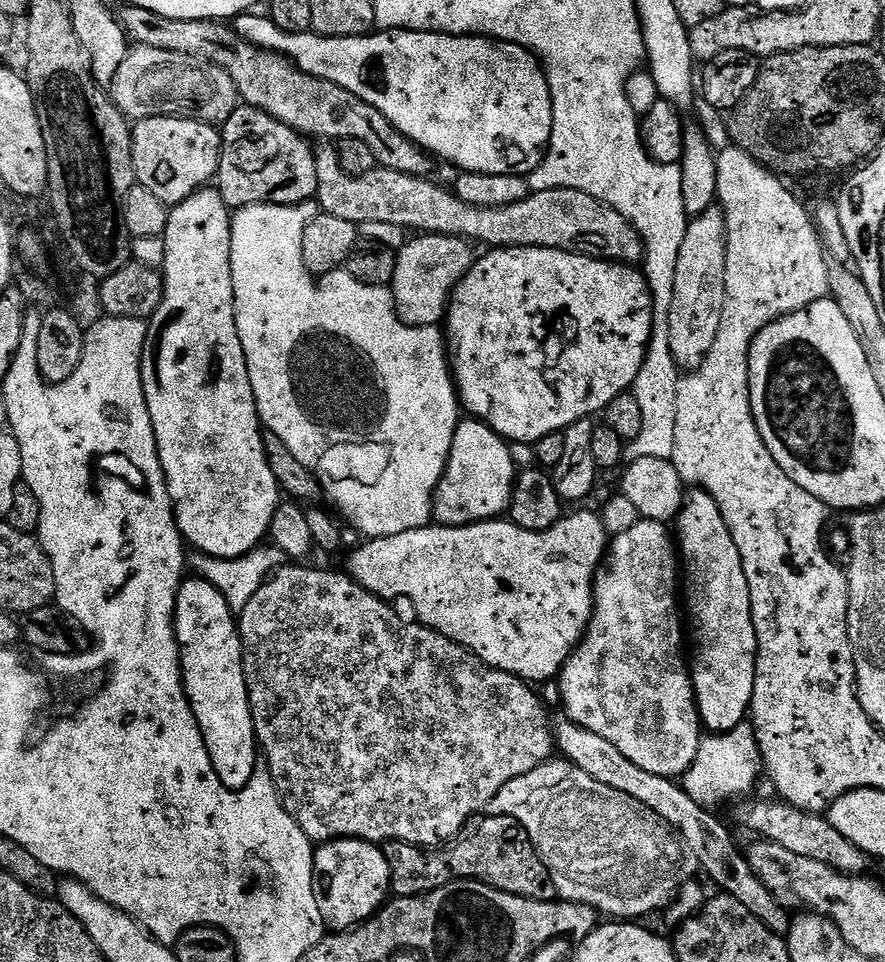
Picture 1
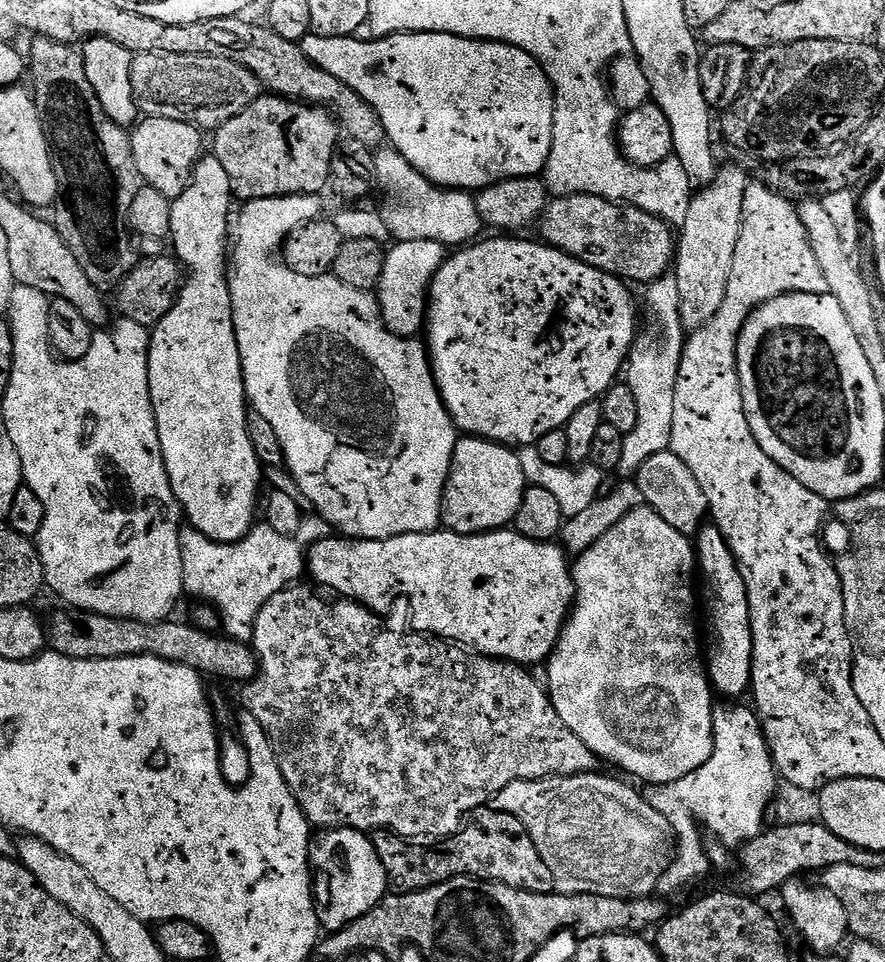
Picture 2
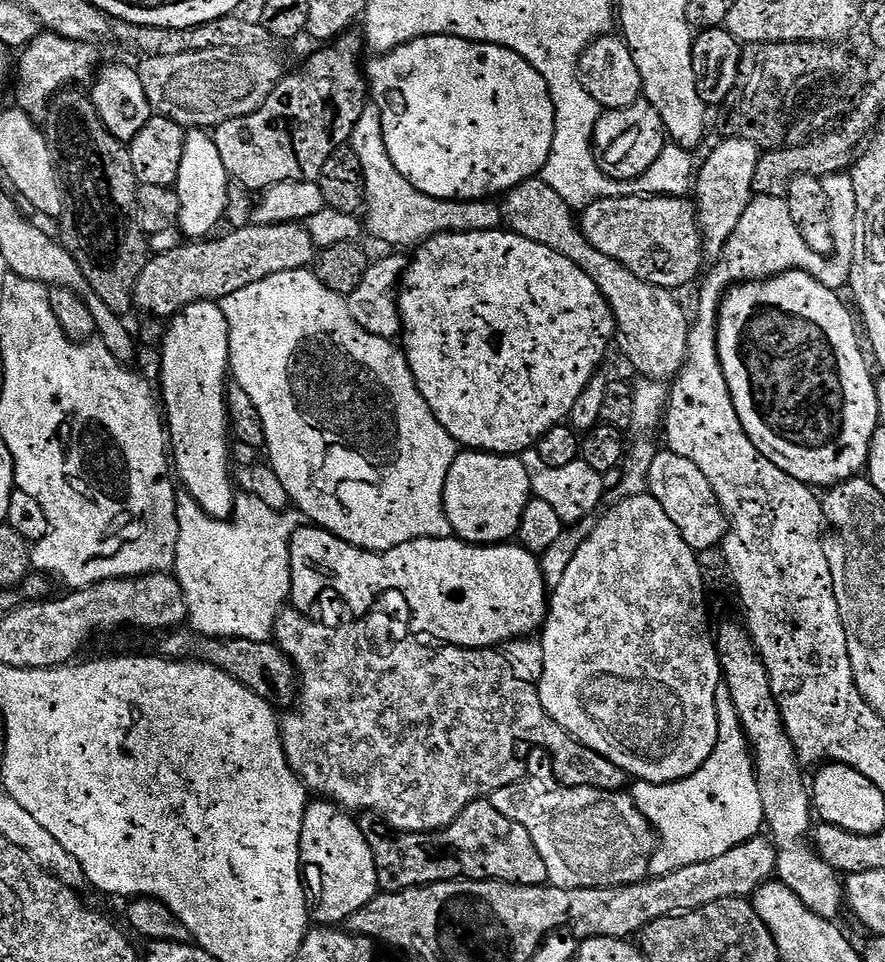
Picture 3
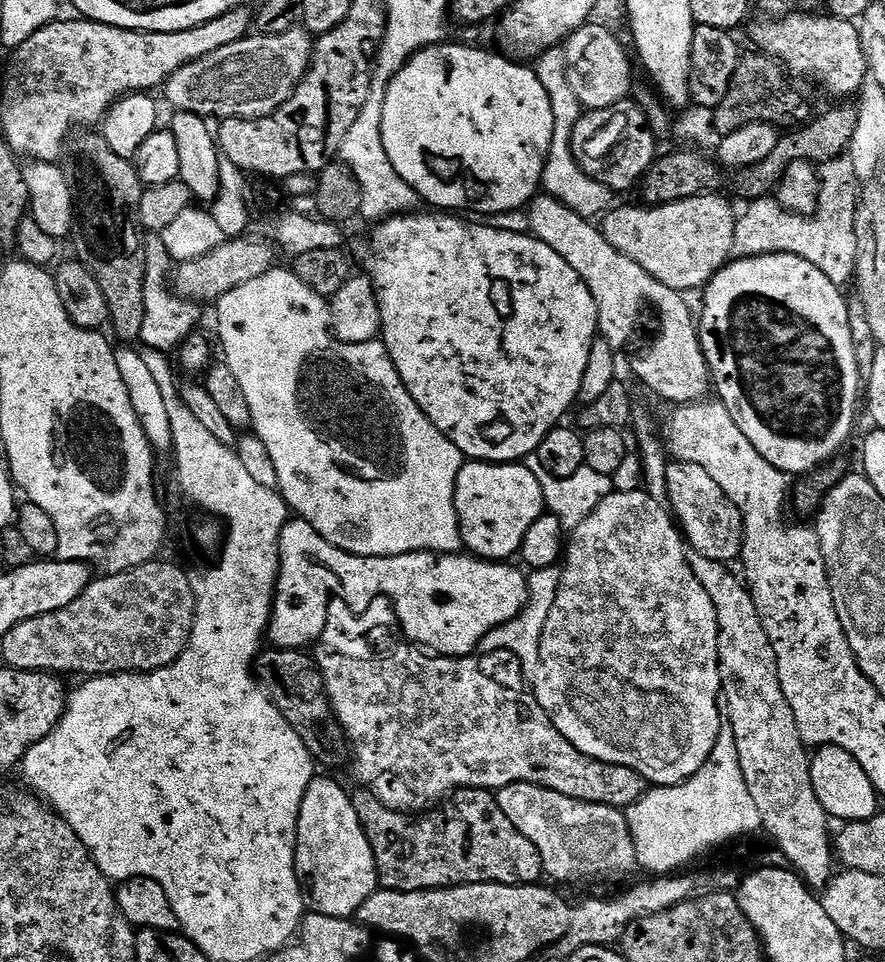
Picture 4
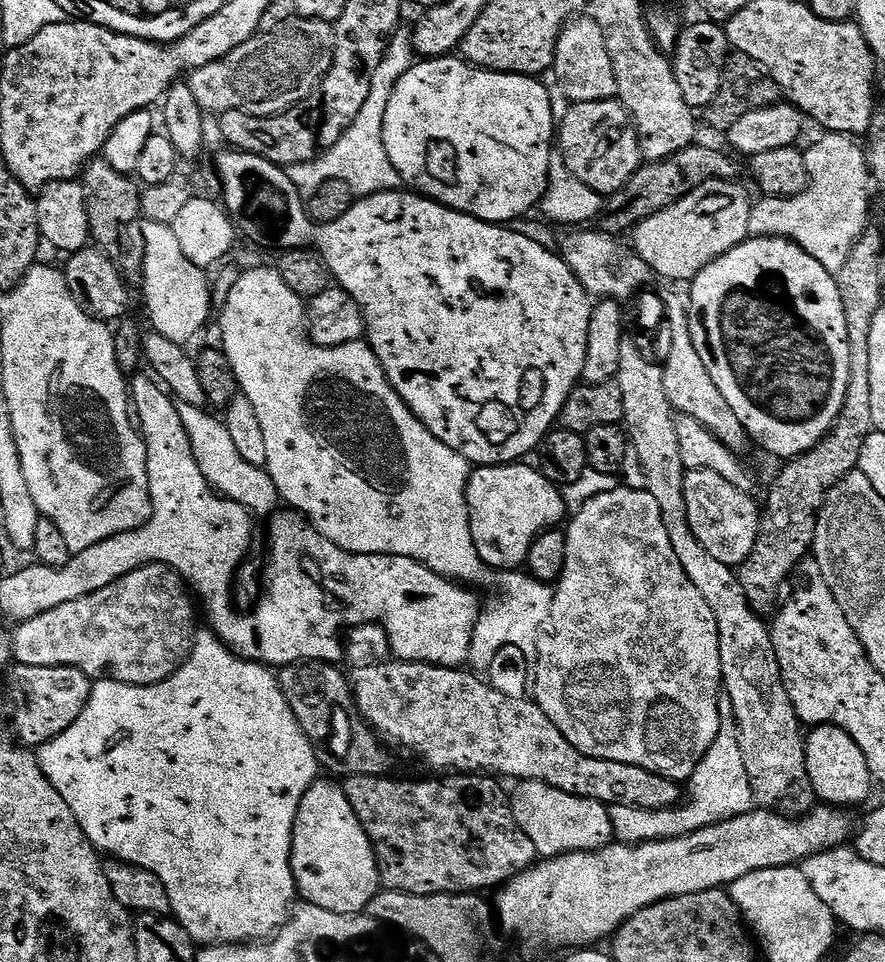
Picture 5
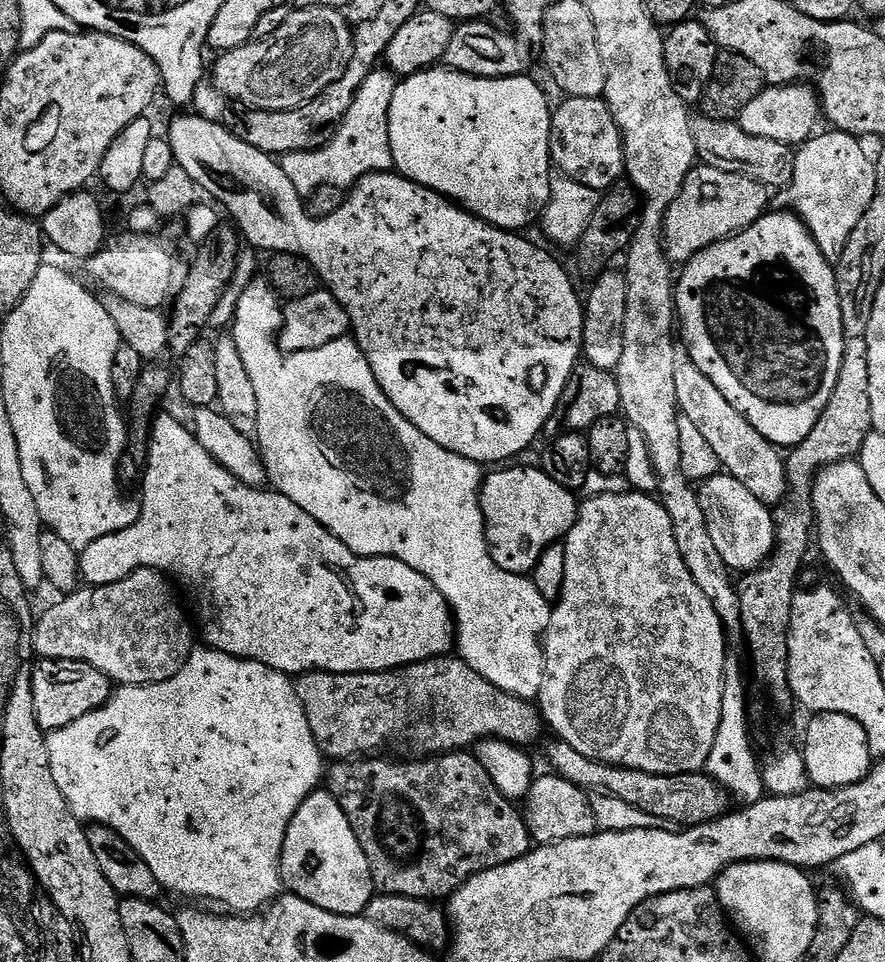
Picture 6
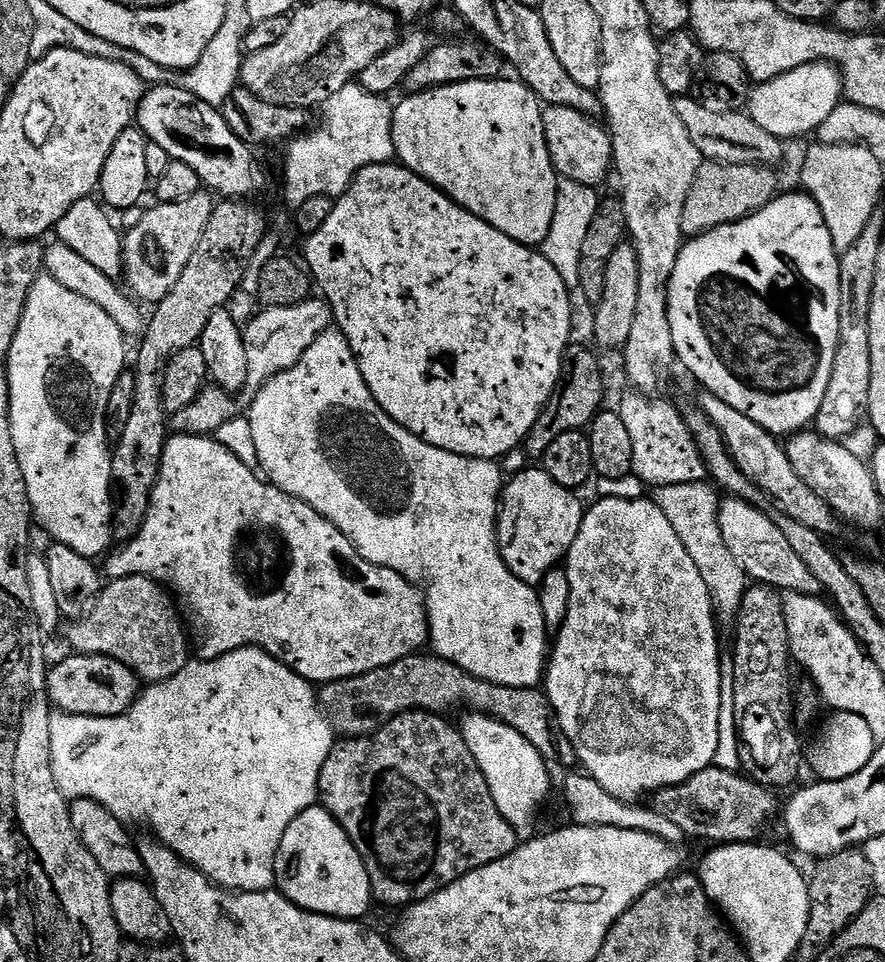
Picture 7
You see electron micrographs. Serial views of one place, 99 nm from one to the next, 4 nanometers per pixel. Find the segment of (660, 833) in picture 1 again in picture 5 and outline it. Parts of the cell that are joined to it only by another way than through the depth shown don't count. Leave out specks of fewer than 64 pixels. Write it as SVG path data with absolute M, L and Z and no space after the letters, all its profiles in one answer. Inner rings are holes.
M521 780L515 787L510 792L514 822L518 822L522 834L526 834L526 838L534 842L537 857L565 856L571 852L597 852L599 848L606 848L613 843L609 805L566 794L566 790L558 790L537 780Z

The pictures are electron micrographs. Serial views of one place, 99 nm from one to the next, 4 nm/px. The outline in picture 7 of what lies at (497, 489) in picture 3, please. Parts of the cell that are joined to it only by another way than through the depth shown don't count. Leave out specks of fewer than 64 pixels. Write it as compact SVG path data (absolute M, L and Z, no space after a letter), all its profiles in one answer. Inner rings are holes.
M529 466L505 483L500 494L500 510L496 513L496 541L500 556L514 578L539 586L550 570L565 563L586 511L586 504L576 496L579 495L573 489L558 486L540 466Z

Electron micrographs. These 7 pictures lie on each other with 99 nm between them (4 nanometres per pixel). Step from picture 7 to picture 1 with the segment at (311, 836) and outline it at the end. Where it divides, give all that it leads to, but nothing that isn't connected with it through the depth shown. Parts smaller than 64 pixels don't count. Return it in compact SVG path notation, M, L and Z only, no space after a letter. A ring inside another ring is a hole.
M330 840L319 845L315 853L314 890L325 929L346 932L375 916L384 907L392 892L392 875L379 843L371 840Z

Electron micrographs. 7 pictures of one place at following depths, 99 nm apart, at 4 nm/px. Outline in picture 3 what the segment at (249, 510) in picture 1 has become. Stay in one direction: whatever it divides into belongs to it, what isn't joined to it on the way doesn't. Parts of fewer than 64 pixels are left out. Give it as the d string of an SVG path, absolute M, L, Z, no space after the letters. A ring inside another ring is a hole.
M194 128L184 133L182 166L178 166L175 190L180 203L178 228L189 241L199 242L211 237L216 227L225 219L228 204L230 177L218 154L215 135L203 128ZM203 300L186 306L171 317L169 324L172 325L167 325L158 348L158 392L162 397L162 416L170 437L174 472L183 491L185 488L192 495L191 503L215 520L226 520L236 508L238 495L238 489L232 485L234 463L228 423L230 329L226 314L217 301Z

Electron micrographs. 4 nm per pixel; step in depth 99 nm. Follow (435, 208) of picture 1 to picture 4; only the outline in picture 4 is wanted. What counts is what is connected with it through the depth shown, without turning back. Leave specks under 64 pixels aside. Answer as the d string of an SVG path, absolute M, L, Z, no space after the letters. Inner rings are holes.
M705 194L669 204L641 206L636 203L625 208L613 207L602 217L602 231L614 250L638 262L638 266L662 282L662 286L689 294L695 288L700 290L707 286L730 260L738 212L720 195Z

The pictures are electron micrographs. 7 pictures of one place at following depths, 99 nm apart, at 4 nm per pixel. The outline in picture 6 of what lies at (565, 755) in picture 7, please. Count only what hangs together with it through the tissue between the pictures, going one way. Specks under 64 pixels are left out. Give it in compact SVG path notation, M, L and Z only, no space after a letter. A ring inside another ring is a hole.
M459 655L436 656L405 668L394 668L390 672L355 672L334 674L333 672L305 672L295 681L296 693L306 710L306 722L314 734L314 742L325 757L333 761L350 760L365 754L376 754L379 748L408 732L408 748L413 757L436 758L441 754L468 750L482 740L504 740L508 744L529 746L540 740L546 725L539 707L533 701L523 700L506 690L498 690L478 670L470 670Z

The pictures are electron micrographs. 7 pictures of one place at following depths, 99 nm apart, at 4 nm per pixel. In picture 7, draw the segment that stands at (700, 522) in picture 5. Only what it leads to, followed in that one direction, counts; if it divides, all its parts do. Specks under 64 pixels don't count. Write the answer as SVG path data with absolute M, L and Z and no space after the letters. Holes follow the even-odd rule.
M724 498L719 501L717 514L724 542L749 578L777 590L801 592L807 596L821 595L822 589L818 578L814 578L814 574L806 570L802 558L794 554L790 542L786 542L782 530L778 530L767 511L755 508L753 504L748 504L744 500Z

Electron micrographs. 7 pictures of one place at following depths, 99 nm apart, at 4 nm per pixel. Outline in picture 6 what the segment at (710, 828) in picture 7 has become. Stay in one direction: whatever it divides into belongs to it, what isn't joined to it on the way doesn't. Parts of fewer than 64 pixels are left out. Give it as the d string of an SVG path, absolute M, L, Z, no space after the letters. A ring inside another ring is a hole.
M557 739L556 744L548 748L548 760L552 763L551 771L555 775L566 778L566 782L574 782L574 786L591 794L604 792L614 798L622 798L622 802L634 806L634 810L642 810L642 814L650 814L668 826L695 826L709 824L730 811L730 794L712 776L703 771L683 772L667 776L666 774L650 774L633 768L619 768L613 764L603 764L597 760L586 758L586 754L578 754L574 746L565 740Z

